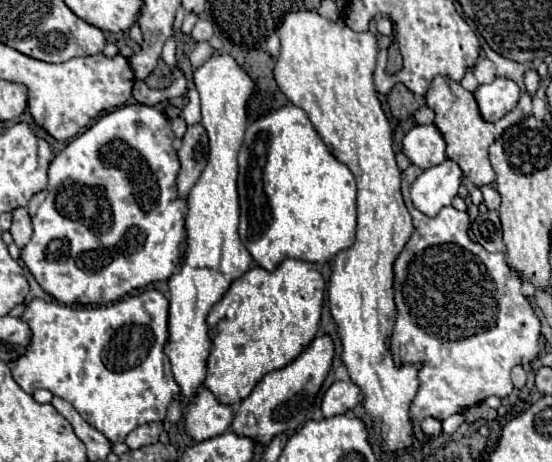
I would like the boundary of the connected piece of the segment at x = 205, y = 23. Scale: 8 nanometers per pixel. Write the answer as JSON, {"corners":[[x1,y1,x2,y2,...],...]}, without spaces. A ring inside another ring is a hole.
{"corners":[[200,17,198,23,196,23,194,29,192,29,192,39,194,39,194,41,208,41,208,39,212,37,212,33,214,33,212,21]]}

